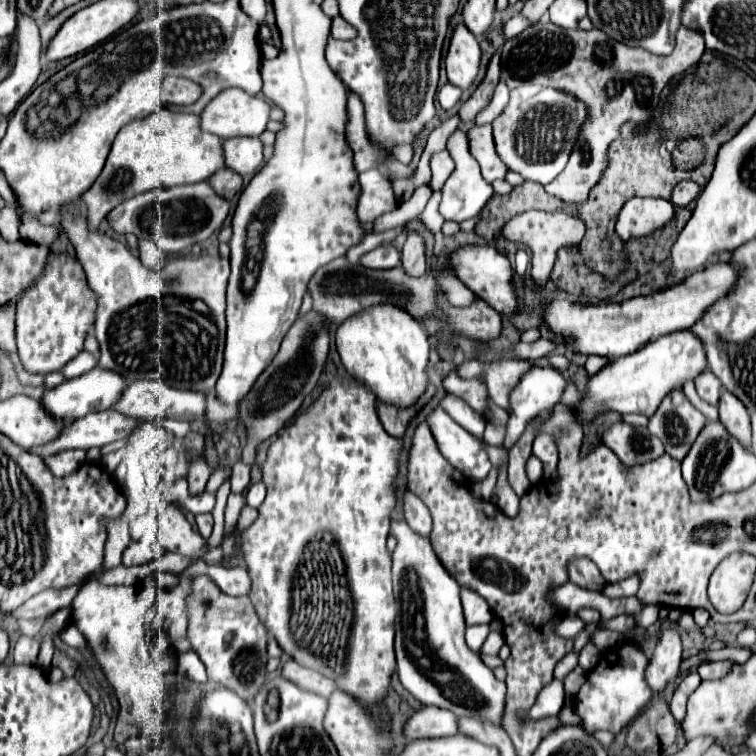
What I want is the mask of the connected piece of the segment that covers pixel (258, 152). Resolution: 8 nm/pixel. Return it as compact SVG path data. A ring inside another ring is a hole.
M228 138L222 142L226 168L238 172L240 176L252 176L264 166L262 142L258 138Z

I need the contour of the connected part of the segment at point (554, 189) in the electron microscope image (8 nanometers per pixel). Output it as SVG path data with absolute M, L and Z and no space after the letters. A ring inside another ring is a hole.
M552 22L532 24L516 38L506 40L502 46L502 80L510 90L530 80L534 84L564 90L588 106L588 122L580 128L568 166L558 178L544 186L546 192L564 202L586 202L590 188L598 184L606 168L608 144L618 138L620 126L628 120L646 122L652 108L658 106L660 92L670 78L696 64L705 50L704 38L684 26L680 26L676 34L676 50L670 56L656 56L644 48L624 46L596 28L564 30Z

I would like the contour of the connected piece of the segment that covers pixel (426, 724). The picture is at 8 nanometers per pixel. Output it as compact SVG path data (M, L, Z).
M424 706L414 712L404 724L406 740L416 738L442 738L456 734L456 716L450 710L440 710L436 706Z

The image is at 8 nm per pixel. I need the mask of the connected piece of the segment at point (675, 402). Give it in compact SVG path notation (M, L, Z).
M674 390L664 398L656 414L650 418L648 430L658 436L666 452L676 458L684 460L688 450L692 448L692 442L696 440L696 434L704 428L704 414L698 412L682 390Z

